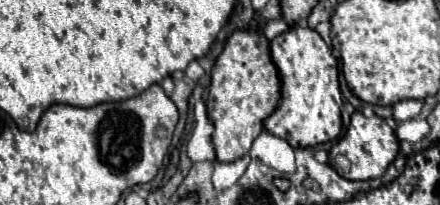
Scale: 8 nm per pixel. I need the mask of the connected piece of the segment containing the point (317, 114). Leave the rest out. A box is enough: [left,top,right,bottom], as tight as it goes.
[264,26,342,148]

